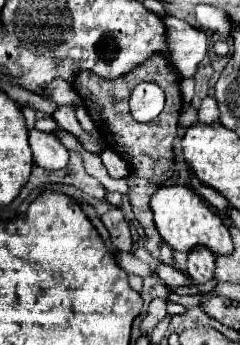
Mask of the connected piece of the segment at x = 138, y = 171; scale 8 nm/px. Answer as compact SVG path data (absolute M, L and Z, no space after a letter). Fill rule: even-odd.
M152 54L152 58L148 58L148 62L142 62L138 68L130 70L130 74L124 74L116 80L106 80L106 78L100 78L100 76L92 74L92 72L78 72L74 82L72 82L72 88L78 92L78 96L86 104L86 108L88 108L94 124L96 124L96 130L100 132L104 142L112 150L116 150L132 166L132 176L128 178L130 204L132 204L136 220L144 228L146 250L152 256L156 256L160 262L172 262L172 248L160 238L160 234L154 226L148 202L150 202L150 196L154 194L154 190L162 182L166 182L174 172L172 140L176 138L176 128L178 128L176 124L178 124L180 110L182 110L180 80L182 78L180 78L178 70L170 64L170 58L166 54ZM140 82L154 82L166 94L166 106L164 106L162 114L152 122L134 120L132 114L130 114L130 108L128 108L130 94Z

